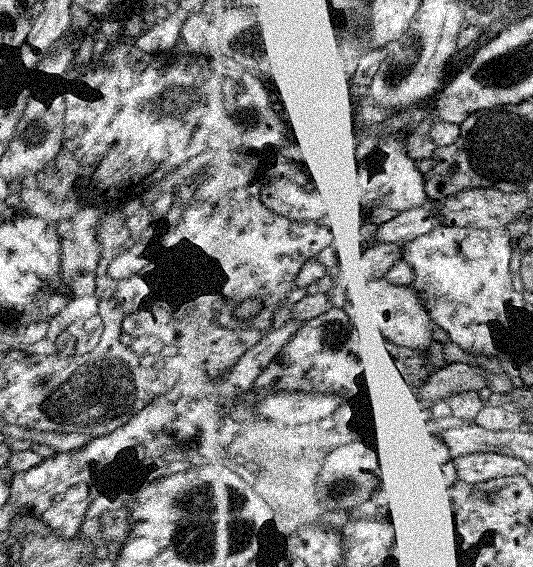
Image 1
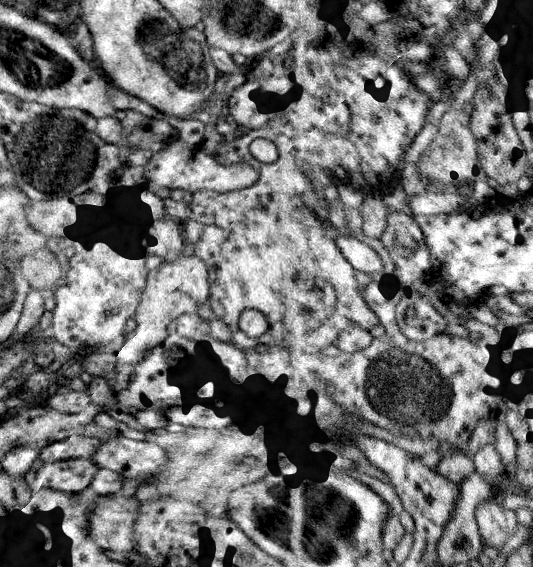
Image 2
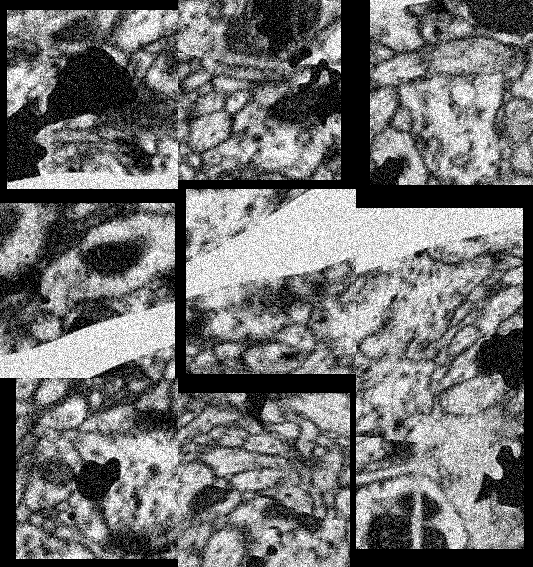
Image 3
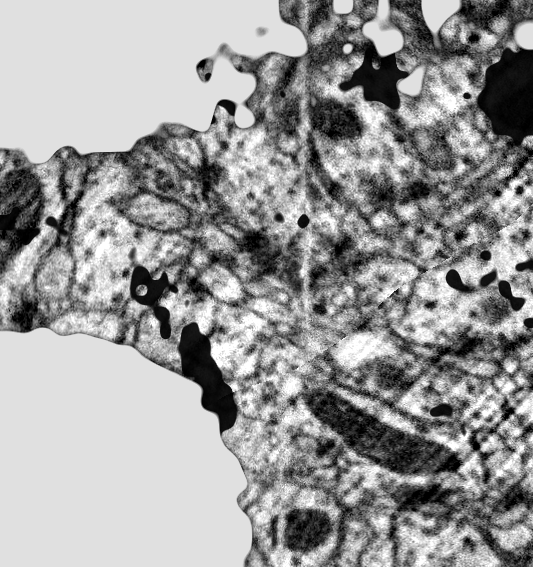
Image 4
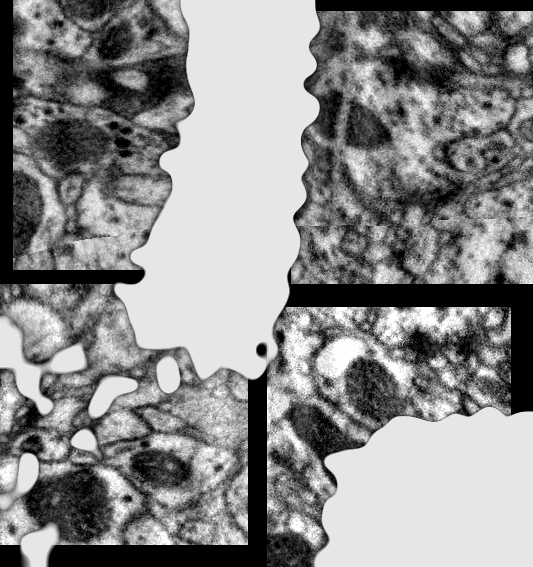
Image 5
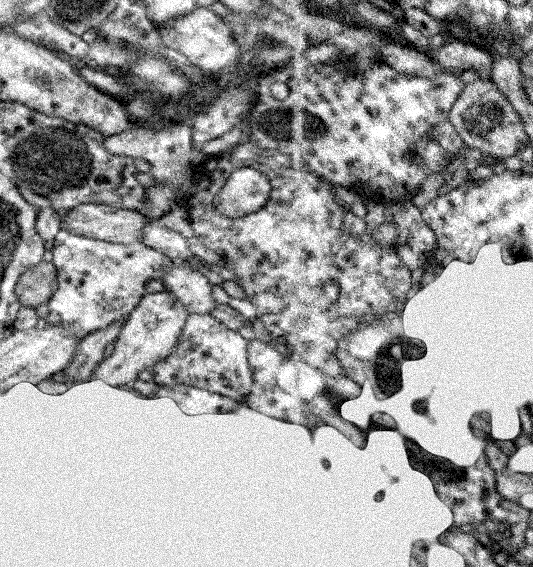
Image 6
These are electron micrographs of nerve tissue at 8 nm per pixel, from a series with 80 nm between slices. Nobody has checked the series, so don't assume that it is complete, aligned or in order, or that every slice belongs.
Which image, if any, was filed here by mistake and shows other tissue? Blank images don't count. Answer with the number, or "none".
none

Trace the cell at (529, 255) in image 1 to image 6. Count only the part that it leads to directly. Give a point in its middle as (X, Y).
(32, 288)

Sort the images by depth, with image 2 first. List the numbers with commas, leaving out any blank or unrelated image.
2, 1, 3, 6, 5, 4

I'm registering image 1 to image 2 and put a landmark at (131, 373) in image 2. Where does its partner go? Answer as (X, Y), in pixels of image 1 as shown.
(405, 354)

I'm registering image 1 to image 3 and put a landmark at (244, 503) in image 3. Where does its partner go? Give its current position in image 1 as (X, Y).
(376, 501)

